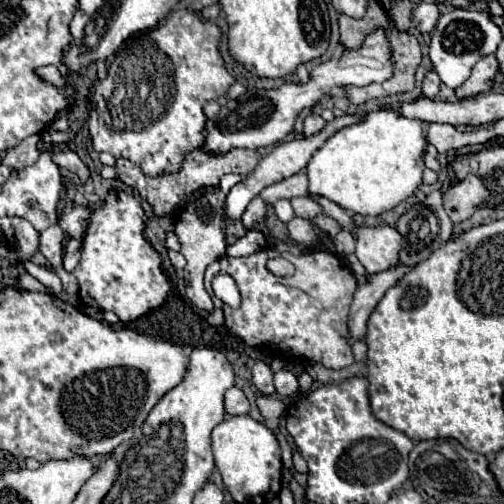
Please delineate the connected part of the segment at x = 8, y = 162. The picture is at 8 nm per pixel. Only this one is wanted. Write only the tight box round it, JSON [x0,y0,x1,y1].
[2,133,42,169]

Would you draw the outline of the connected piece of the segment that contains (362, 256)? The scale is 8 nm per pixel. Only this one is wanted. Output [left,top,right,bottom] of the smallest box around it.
[356,225,400,275]

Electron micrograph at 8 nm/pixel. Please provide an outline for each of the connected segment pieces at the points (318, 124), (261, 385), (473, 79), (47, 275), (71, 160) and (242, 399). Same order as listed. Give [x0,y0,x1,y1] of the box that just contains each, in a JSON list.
[[302,113,326,137],[252,361,276,395],[456,55,498,99],[24,261,64,293],[52,151,90,179],[224,387,250,415]]

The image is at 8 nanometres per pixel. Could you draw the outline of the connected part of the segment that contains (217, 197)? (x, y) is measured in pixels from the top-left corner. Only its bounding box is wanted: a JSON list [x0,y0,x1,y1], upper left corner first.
[174,189,226,311]

